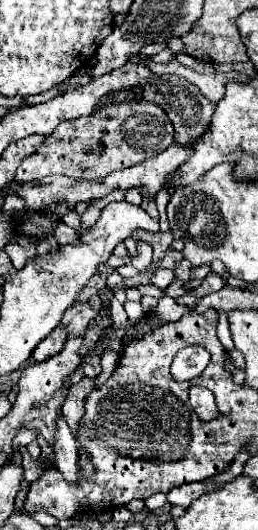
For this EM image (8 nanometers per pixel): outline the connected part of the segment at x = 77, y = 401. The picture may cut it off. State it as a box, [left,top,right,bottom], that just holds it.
[62,377,94,439]

